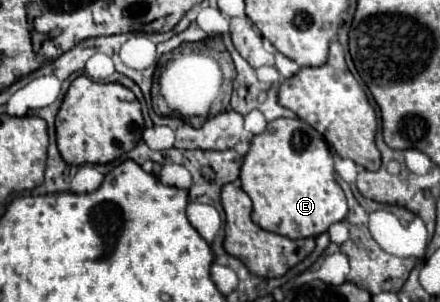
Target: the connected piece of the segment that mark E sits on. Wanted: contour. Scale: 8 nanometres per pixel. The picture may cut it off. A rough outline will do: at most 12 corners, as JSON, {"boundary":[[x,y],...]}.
{"boundary":[[298,118],[252,138],[252,222],[318,236],[348,214],[328,144]]}

